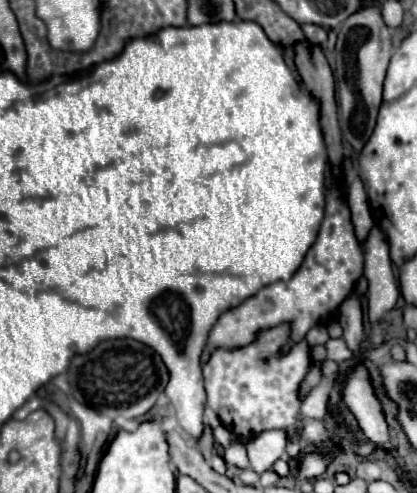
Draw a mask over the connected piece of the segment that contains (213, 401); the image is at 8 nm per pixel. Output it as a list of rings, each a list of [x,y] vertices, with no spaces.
[[[288,322],[276,328],[258,330],[254,342],[248,346],[238,350],[216,348],[202,366],[208,406],[242,444],[266,430],[284,430],[288,436],[298,436],[302,444],[314,446],[316,450],[332,438],[324,422],[300,416],[300,388],[312,368],[312,348],[306,340],[300,340],[282,354],[284,346],[290,344],[290,334],[292,326]]]

